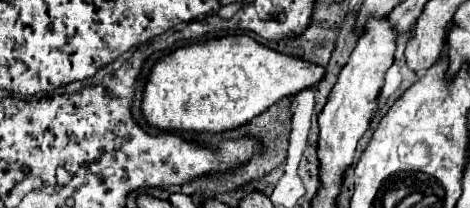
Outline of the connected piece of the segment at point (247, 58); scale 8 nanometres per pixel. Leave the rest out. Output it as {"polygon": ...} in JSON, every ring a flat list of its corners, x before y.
{"polygon":[[248,34,187,43,164,56,150,72,142,112,150,126,226,132,234,130,288,94,296,94,324,78,324,66,274,52]]}

